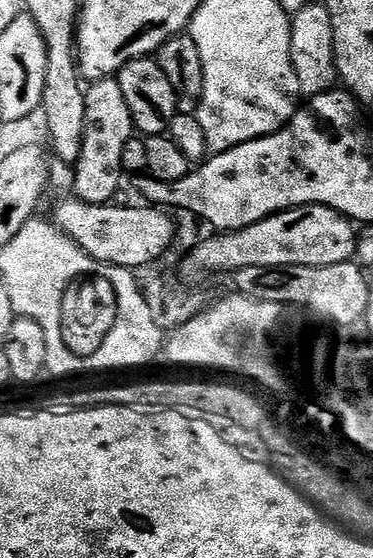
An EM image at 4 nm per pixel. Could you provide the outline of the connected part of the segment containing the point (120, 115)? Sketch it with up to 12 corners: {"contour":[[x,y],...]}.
{"contour":[[113,77],[85,93],[76,198],[109,205],[135,135]]}

